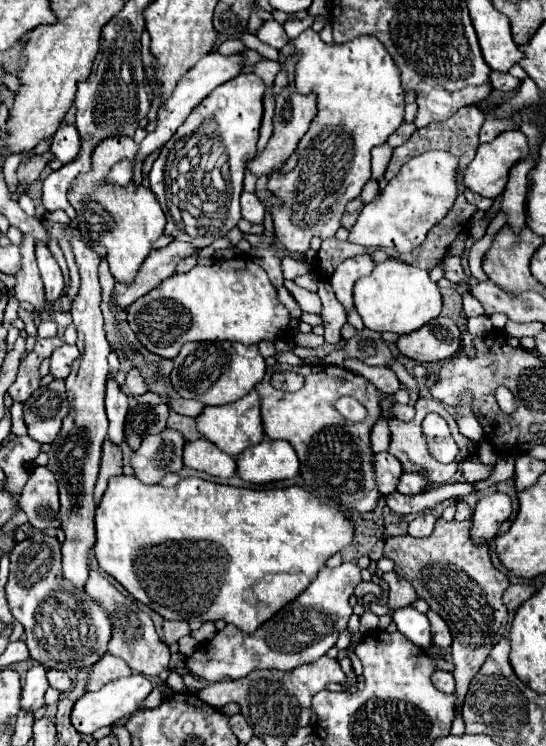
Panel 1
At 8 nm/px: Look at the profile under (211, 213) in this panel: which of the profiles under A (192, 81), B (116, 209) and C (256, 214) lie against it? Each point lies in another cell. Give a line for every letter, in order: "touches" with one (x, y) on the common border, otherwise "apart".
A: touches (199, 103)
B: touches (160, 207)
C: touches (240, 205)

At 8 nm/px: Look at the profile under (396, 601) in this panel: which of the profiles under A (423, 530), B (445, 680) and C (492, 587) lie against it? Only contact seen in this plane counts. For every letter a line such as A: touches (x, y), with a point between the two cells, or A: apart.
A: apart
B: apart
C: touches (407, 580)

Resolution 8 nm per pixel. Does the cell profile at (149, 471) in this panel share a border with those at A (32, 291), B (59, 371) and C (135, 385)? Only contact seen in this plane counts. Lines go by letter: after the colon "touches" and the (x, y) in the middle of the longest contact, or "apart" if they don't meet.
A: apart
B: apart
C: apart

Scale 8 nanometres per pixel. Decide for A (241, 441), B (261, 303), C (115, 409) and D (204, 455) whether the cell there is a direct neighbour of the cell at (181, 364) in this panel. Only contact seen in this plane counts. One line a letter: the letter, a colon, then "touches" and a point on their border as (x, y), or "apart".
A: touches (229, 402)
B: touches (238, 341)
C: apart
D: apart

